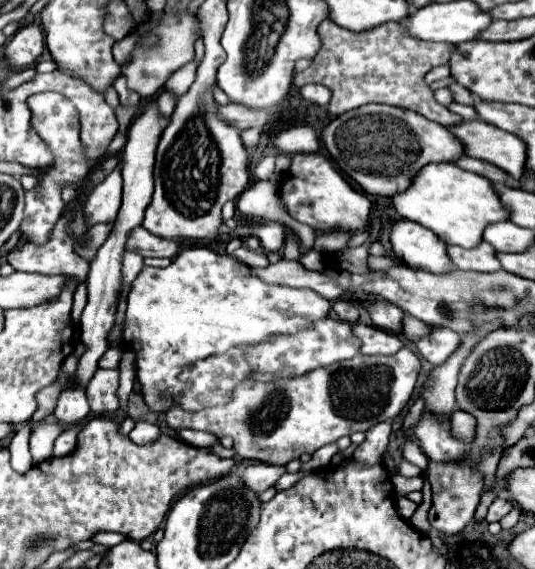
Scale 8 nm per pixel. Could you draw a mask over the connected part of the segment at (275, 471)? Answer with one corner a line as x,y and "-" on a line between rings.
255,463
249,465
243,473
243,483
247,483
247,487
251,487
251,491
255,493
263,493
265,489
273,487
275,481
285,473
285,467
277,467
277,465
267,465
267,463

